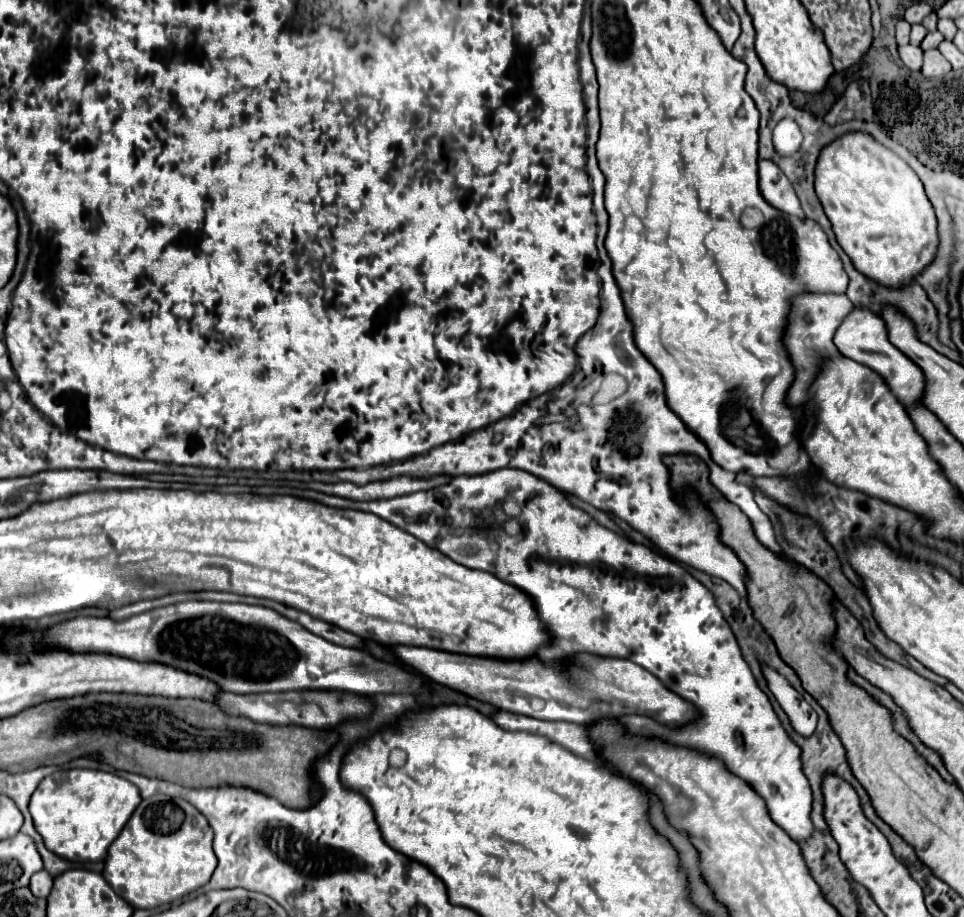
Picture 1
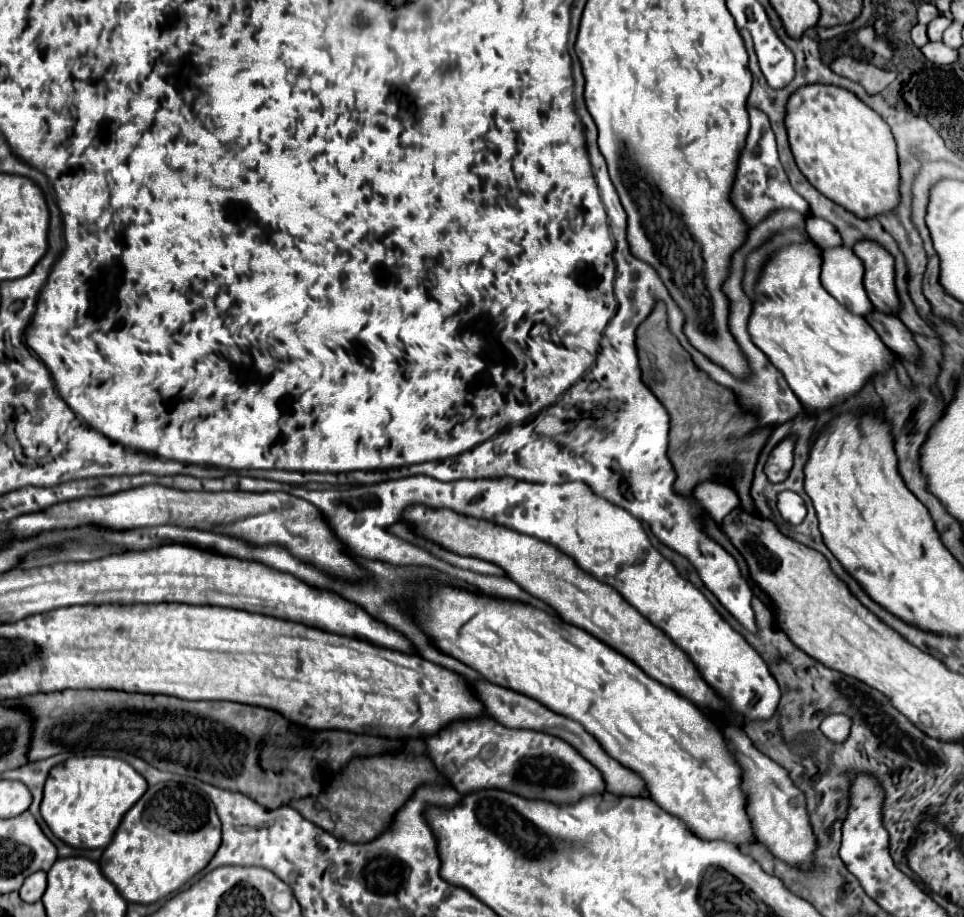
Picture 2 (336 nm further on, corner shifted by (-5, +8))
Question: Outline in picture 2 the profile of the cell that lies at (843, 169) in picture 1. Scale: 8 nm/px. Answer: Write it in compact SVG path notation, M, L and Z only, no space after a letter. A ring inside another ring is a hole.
M807 84L787 100L787 140L801 174L829 200L847 208L859 218L871 218L889 212L899 204L899 162L893 134L885 120L863 104L853 92L827 84Z

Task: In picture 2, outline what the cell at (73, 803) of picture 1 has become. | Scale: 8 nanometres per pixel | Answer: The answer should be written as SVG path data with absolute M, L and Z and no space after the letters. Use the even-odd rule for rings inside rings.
M67 758L49 772L41 802L41 816L53 834L65 844L75 848L105 848L111 842L125 812L135 806L145 790L147 780L131 764L119 758Z

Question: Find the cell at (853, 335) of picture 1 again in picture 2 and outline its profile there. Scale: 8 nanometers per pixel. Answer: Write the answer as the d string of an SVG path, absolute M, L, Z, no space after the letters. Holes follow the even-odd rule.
M837 246L823 250L821 282L851 312L865 316L873 308L863 288L863 264L851 248Z

